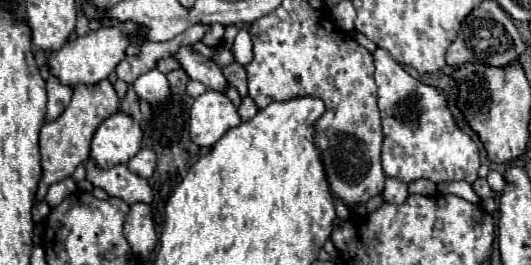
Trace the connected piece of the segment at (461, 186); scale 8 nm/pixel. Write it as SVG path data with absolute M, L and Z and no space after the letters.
M456 181L456 183L440 183L438 185L438 191L440 193L452 193L452 195L458 195L458 197L464 197L466 201L470 201L470 203L478 203L480 201L480 197L474 193L474 189L472 189L472 185L470 183L466 183L466 181Z

